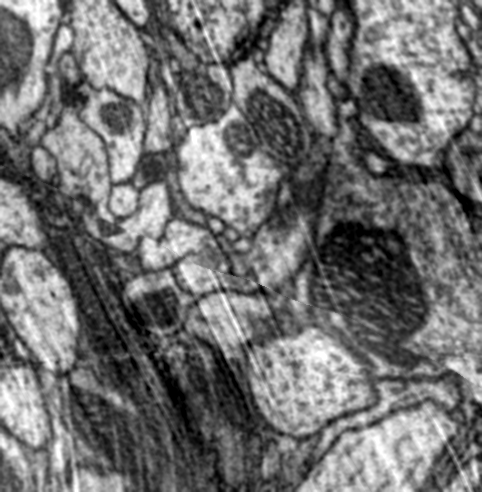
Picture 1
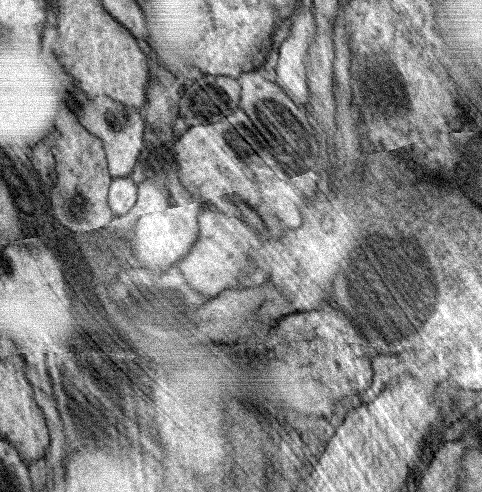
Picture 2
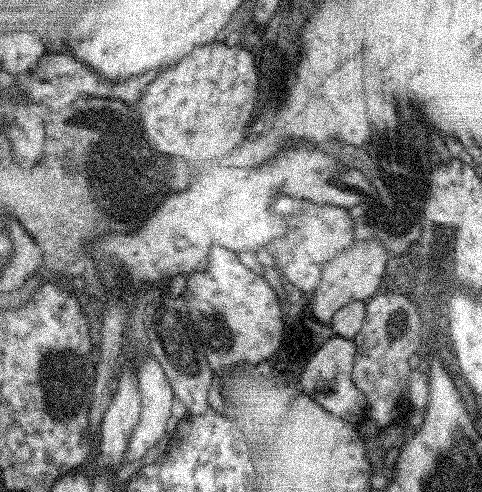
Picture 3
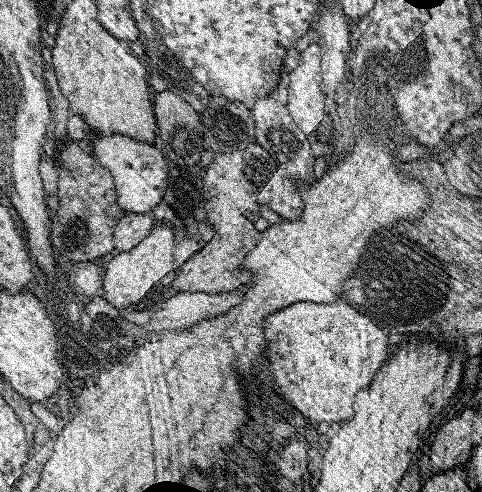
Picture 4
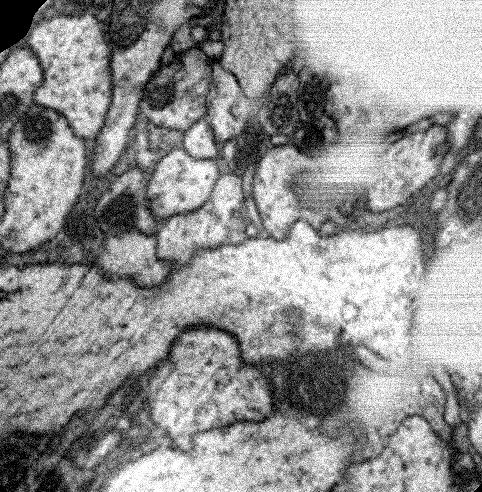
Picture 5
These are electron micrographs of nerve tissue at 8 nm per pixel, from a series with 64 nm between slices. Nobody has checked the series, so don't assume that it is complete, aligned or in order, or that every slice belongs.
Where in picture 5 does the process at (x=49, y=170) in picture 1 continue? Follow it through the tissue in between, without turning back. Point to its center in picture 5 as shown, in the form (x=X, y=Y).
(x=182, y=40)

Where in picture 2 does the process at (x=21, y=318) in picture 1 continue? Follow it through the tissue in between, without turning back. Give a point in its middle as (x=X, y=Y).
(x=28, y=282)

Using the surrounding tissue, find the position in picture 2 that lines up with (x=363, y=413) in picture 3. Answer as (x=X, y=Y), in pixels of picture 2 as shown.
(x=79, y=112)

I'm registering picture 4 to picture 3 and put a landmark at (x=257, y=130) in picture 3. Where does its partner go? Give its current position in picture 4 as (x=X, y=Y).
(x=246, y=335)

